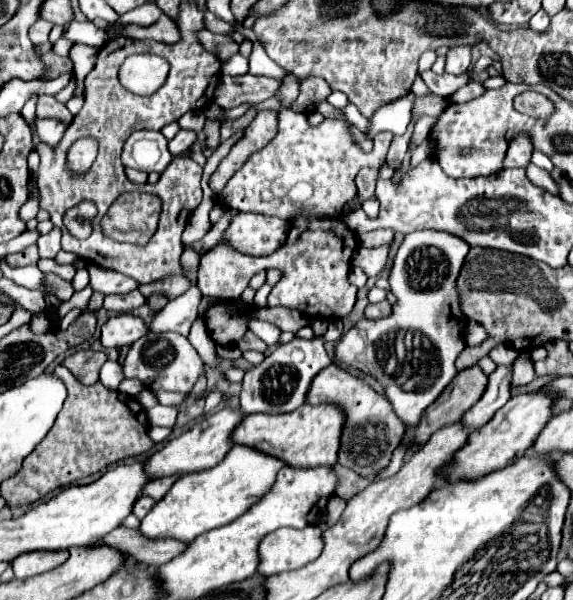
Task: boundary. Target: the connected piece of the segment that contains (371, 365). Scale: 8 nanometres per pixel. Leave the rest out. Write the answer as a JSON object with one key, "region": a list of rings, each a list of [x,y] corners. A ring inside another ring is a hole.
{"region":[[[415,231],[405,235],[401,243],[401,253],[395,253],[389,285],[397,301],[391,307],[391,315],[383,319],[361,319],[357,321],[351,331],[347,331],[333,347],[335,365],[341,369],[355,369],[375,377],[393,405],[395,415],[403,421],[405,429],[413,429],[419,425],[425,409],[443,393],[443,389],[453,381],[457,375],[455,359],[465,347],[465,315],[461,311],[459,293],[457,293],[457,275],[461,271],[463,259],[469,253],[467,243],[455,239],[453,235],[443,235],[443,231]],[[407,243],[413,243],[413,249],[407,249]]]}

